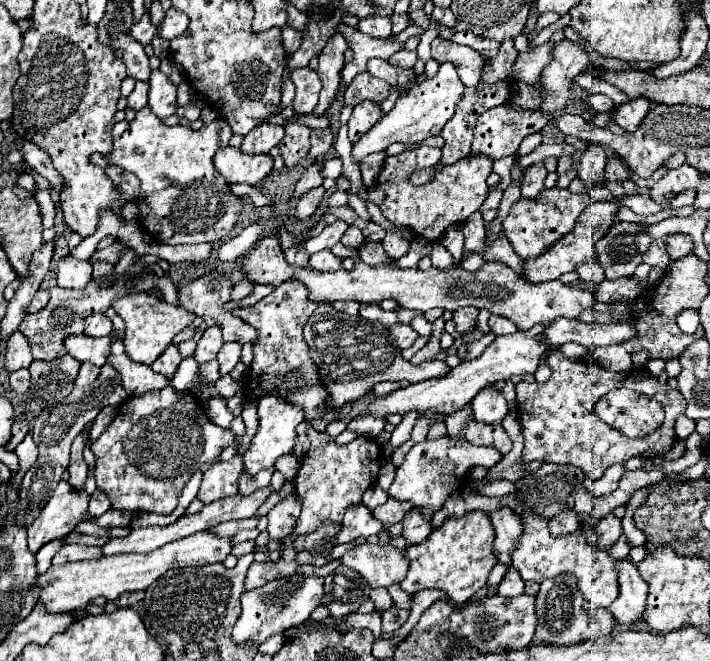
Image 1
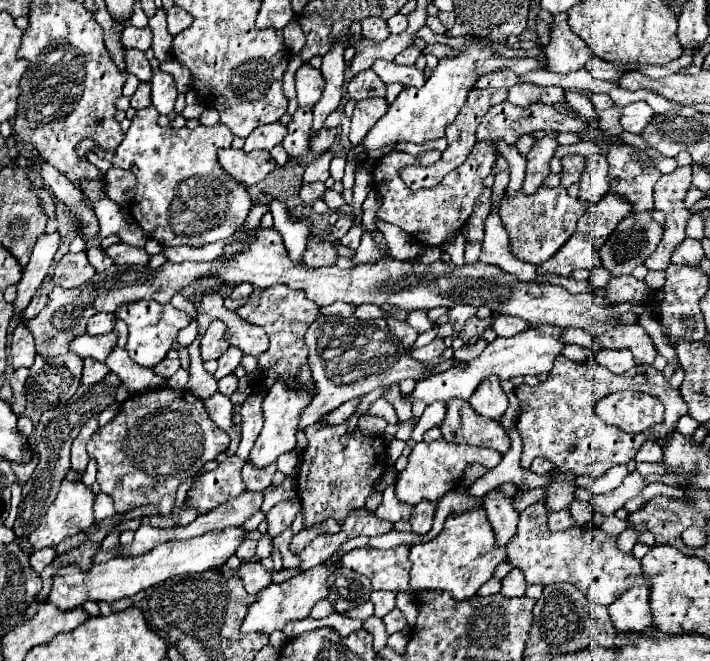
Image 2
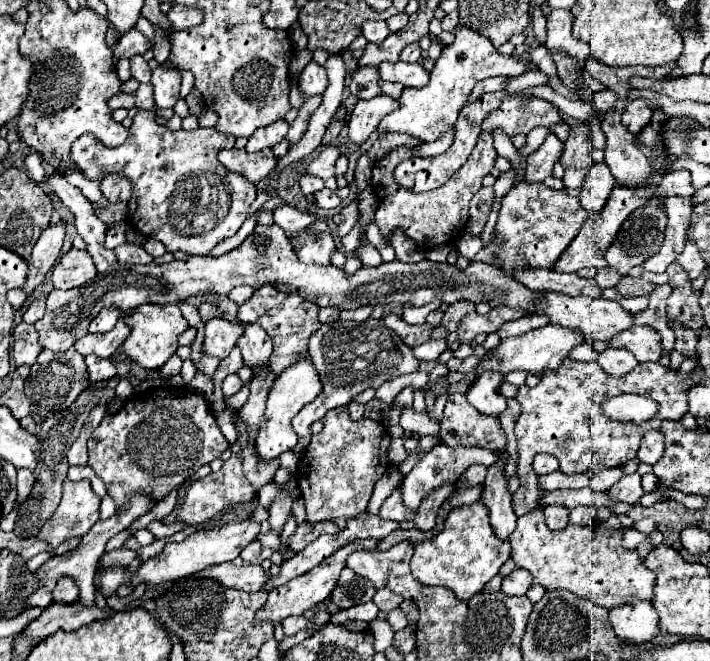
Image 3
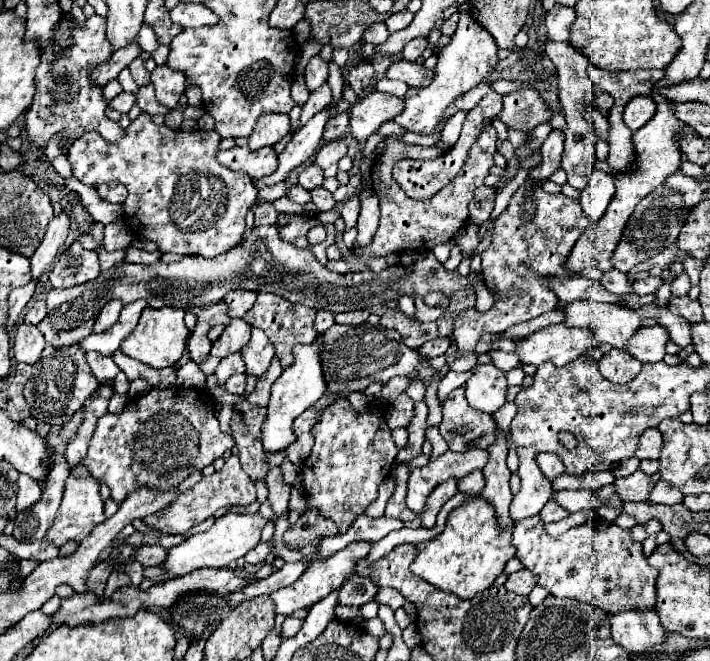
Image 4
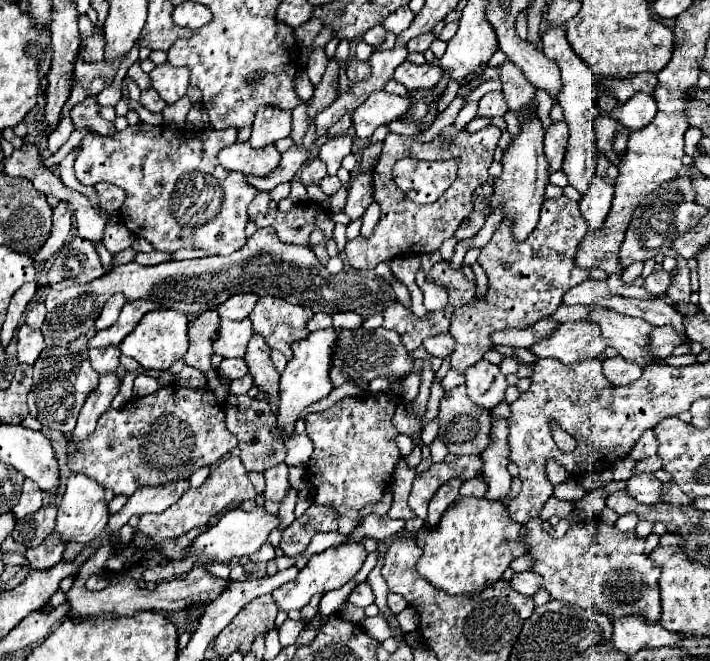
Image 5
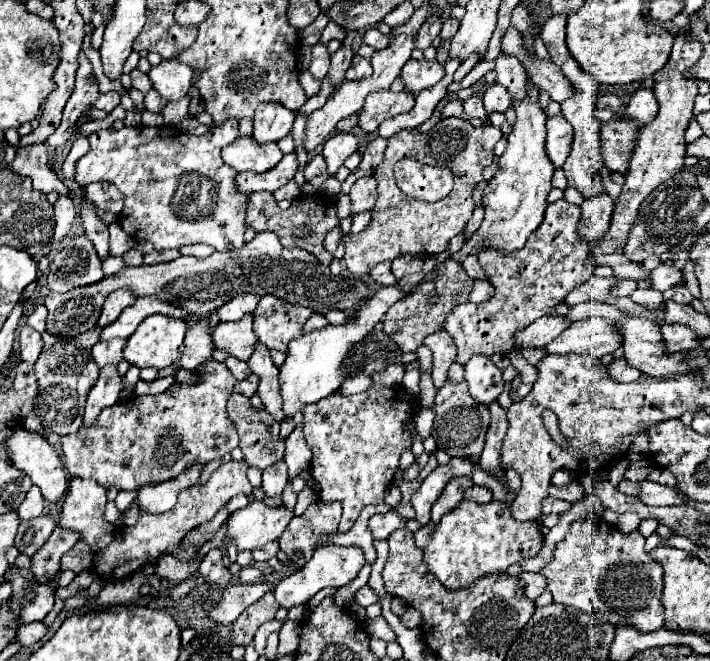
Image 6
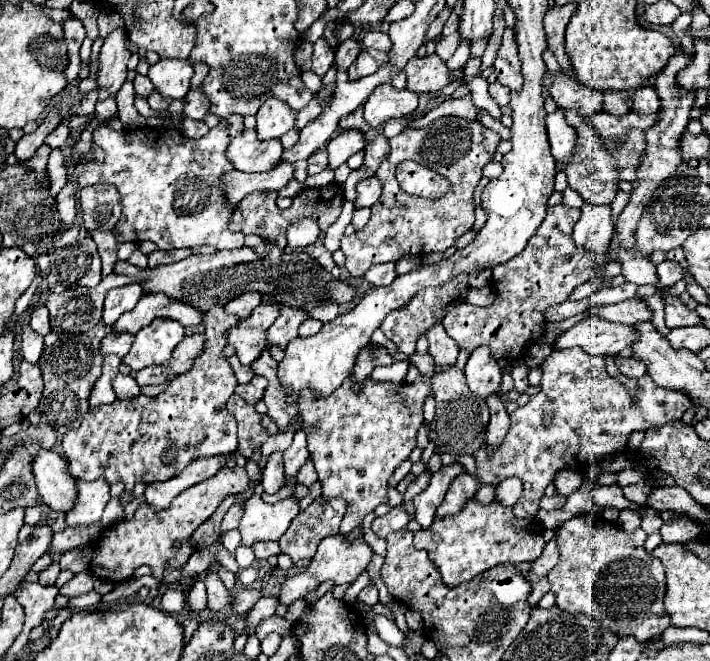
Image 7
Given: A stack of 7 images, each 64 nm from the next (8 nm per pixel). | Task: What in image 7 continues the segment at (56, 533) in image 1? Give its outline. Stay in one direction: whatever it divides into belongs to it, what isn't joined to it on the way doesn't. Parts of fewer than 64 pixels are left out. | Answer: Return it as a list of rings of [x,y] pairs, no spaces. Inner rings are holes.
[[[76,480],[76,504],[66,512],[68,526],[92,526],[100,522],[104,506],[110,500],[110,486],[104,480]]]

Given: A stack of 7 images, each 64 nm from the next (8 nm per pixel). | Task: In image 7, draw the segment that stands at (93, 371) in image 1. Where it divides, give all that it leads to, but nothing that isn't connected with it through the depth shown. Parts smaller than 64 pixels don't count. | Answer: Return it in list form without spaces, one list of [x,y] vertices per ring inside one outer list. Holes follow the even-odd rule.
[[[108,334],[100,342],[100,356],[106,358],[110,354],[116,354],[116,356],[124,358],[128,348],[132,346],[132,340],[134,340],[134,336],[130,336],[130,334]]]

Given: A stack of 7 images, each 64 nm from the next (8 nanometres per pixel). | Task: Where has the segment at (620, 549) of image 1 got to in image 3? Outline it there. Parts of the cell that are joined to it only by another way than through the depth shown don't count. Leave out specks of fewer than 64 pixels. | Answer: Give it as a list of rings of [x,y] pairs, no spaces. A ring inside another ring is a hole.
[[[626,528],[624,530],[624,538],[622,538],[622,544],[624,544],[624,548],[636,548],[640,542],[644,542],[646,540],[646,536],[642,534],[642,532],[638,532],[638,530],[634,530],[634,528]]]

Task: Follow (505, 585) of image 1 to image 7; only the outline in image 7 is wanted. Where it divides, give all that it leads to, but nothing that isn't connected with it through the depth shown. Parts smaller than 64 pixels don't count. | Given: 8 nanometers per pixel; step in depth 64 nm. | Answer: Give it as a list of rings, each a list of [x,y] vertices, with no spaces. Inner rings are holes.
[[[526,574],[526,580],[532,586],[532,592],[528,596],[528,604],[534,608],[538,604],[538,600],[550,590],[550,584],[548,584],[546,578],[540,578],[540,576],[534,576],[534,574]]]

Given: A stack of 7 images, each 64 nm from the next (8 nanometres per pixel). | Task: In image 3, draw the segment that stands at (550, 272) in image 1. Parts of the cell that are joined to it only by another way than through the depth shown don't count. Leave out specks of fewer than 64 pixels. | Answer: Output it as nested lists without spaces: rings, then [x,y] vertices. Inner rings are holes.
[[[654,178],[652,184],[648,184],[644,190],[632,190],[632,188],[624,188],[624,186],[616,186],[612,190],[612,196],[608,198],[608,204],[604,204],[604,212],[598,214],[588,214],[588,220],[582,224],[578,236],[572,240],[572,244],[560,254],[560,260],[556,260],[556,272],[578,272],[580,268],[586,266],[594,266],[594,268],[604,268],[606,260],[604,260],[604,250],[612,244],[618,228],[622,226],[622,222],[628,218],[628,214],[632,214],[636,208],[640,208],[646,198],[650,198],[654,194],[654,188],[658,186],[660,178]]]

